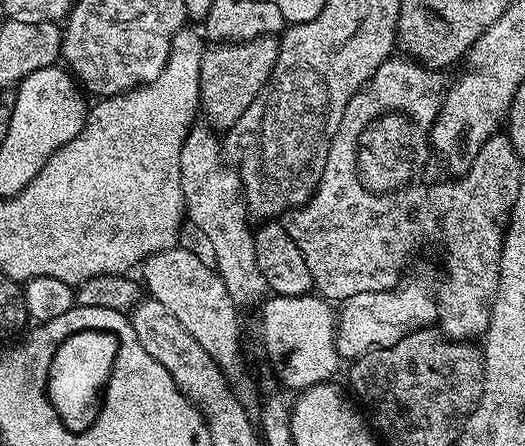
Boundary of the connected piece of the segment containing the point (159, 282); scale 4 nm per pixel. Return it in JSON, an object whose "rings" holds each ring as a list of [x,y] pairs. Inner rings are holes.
{"rings":[[[175,248],[153,254],[141,263],[141,281],[149,297],[160,300],[187,332],[200,343],[200,348],[216,360],[216,364],[227,375],[233,376],[242,370],[242,326],[238,323],[239,307],[225,288],[217,270],[209,261],[205,262],[198,254],[190,250]]]}

